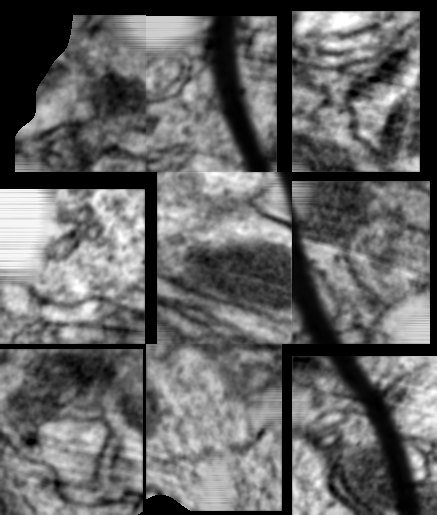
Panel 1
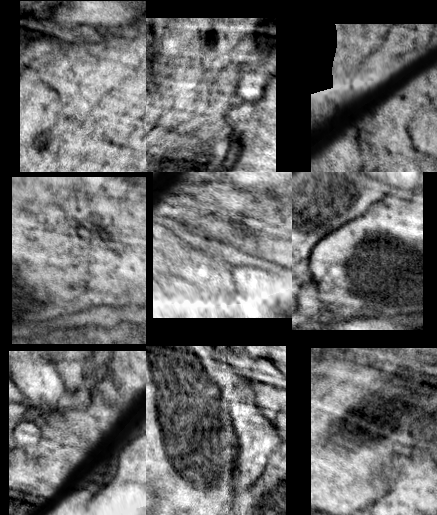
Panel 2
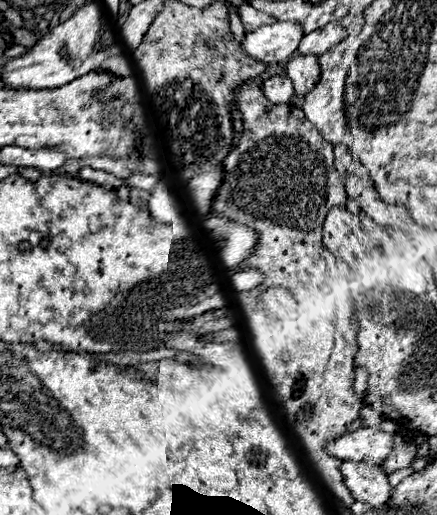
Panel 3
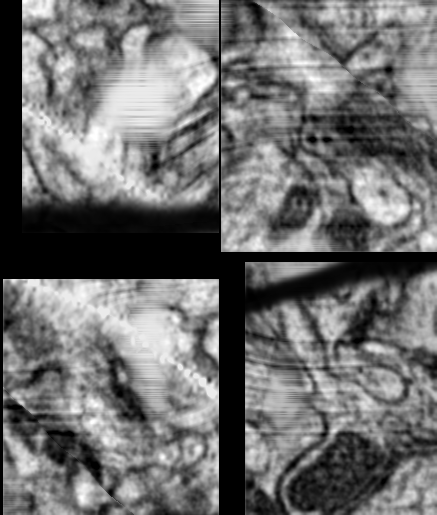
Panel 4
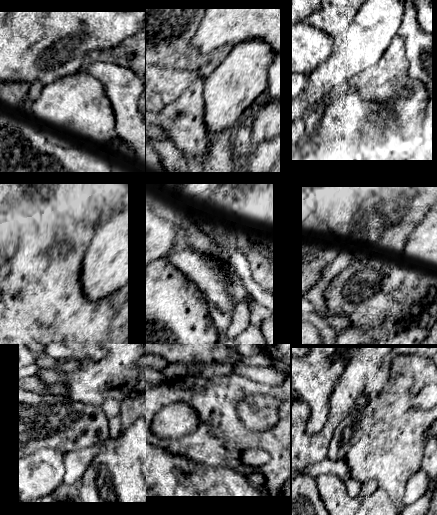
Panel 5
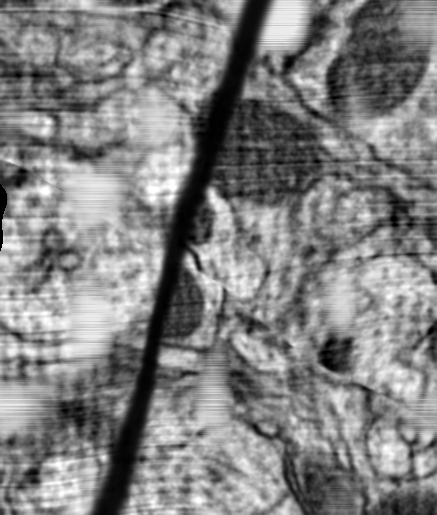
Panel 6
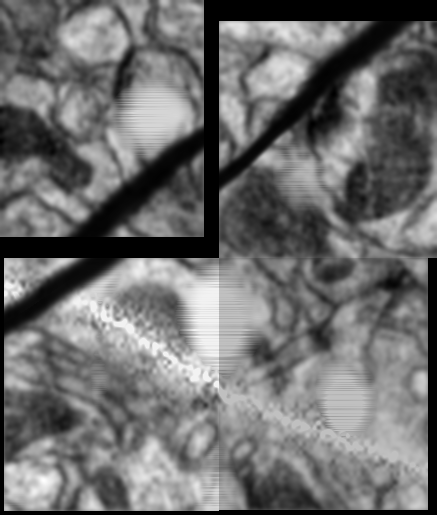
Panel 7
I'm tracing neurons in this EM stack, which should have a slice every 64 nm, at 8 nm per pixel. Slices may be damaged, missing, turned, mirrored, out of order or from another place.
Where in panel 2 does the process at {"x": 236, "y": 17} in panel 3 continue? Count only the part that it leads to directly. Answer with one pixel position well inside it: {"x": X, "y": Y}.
{"x": 77, "y": 400}

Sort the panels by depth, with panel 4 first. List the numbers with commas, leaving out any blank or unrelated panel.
4, 5, 7, 1, 6, 2, 3

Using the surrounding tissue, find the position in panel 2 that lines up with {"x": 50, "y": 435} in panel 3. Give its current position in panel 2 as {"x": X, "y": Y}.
{"x": 382, "y": 423}

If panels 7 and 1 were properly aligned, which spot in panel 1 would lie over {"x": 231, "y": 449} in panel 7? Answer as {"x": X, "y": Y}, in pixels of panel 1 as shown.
{"x": 313, "y": 419}

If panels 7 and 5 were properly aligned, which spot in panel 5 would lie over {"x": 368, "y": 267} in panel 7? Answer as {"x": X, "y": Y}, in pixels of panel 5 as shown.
{"x": 402, "y": 279}

